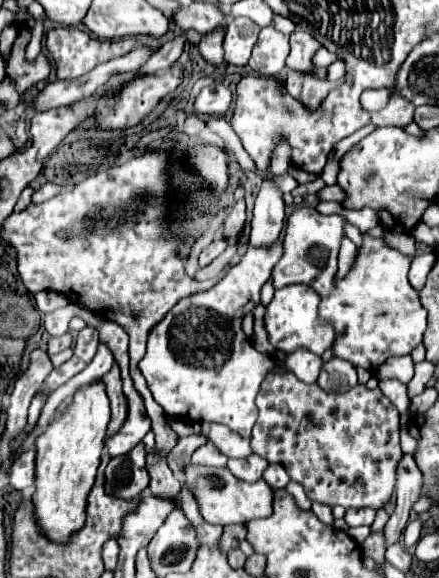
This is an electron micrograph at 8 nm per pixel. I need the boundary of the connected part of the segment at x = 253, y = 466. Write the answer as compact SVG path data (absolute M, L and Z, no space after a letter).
M251 454L251 456L247 456L247 458L237 458L237 460L229 460L227 462L227 468L231 470L231 472L235 472L235 476L239 476L241 480L245 480L245 482L257 482L257 480L261 480L261 476L263 476L263 470L269 466L269 462L267 460L263 460L261 456L257 456L257 454Z

